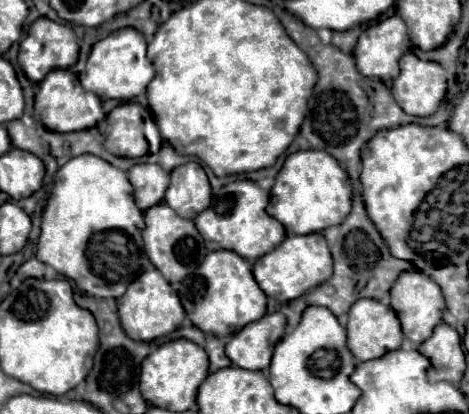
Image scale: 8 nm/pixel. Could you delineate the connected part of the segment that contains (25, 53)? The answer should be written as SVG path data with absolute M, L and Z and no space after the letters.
M38 18L36 22L32 22L26 38L20 42L18 52L18 64L32 82L40 82L50 70L72 68L76 62L78 62L78 40L70 26L52 22L48 18Z

